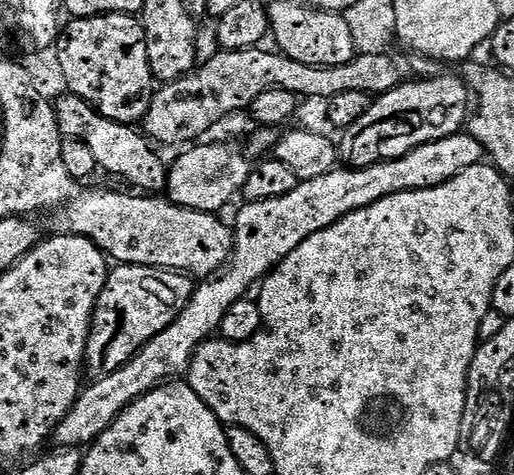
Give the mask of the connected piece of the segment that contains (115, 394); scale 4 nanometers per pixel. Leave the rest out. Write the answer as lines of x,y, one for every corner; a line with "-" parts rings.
459,131
444,139
424,143
424,147
416,147
400,159
378,161
363,169
339,167
328,175
320,175
320,179
299,181
296,188
288,191
288,195
280,195
280,199
243,204
238,218
232,221
234,250
221,272
213,279
203,280
195,288
186,304
186,310
168,327
164,327
164,331
160,331
160,335
149,341
132,360
124,363
124,367
112,371
112,375
91,380
83,388
76,403
72,403
68,415
64,415
64,419
60,419
54,429
53,444
63,449
93,445
95,439
133,401
158,385
181,378
178,376
181,373
183,376
189,370
190,360
196,350
218,333
224,311
228,311
232,303
243,300
250,288
253,290
275,265
296,251
304,239
316,235
316,231
324,231
341,217
360,211
372,203
380,203
380,199
388,199
388,195
440,187
440,183
456,179
460,171
468,171
468,167
476,167
483,164
483,161
484,151
480,143
476,143
470,133

